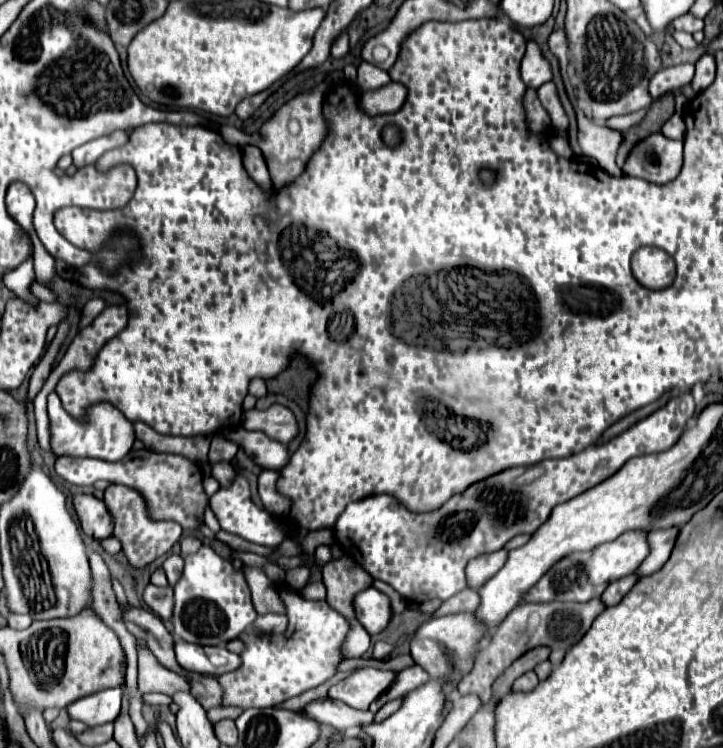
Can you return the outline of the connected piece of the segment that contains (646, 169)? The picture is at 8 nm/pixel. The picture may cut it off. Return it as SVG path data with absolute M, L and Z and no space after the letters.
M651 134L629 154L625 176L643 178L653 184L667 184L677 178L683 164L683 142L669 140L663 134Z

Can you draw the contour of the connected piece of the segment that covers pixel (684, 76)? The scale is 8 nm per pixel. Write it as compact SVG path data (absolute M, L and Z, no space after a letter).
M681 64L681 66L671 66L671 68L663 68L659 70L651 84L649 84L649 92L653 96L663 96L665 92L671 92L679 86L685 86L693 80L693 72L695 66L693 64Z

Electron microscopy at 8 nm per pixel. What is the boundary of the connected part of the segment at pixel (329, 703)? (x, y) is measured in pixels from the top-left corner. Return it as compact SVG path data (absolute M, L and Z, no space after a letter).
M321 698L317 702L311 702L303 708L313 720L321 722L321 724L331 724L337 730L349 730L349 728L361 728L373 722L375 714L371 710L363 712L363 710L355 710L339 700L331 700L331 698Z

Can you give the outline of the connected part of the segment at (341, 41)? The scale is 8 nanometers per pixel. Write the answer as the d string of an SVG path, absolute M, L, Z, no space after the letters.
M341 32L341 36L337 36L337 38L333 40L333 46L331 46L331 56L333 56L333 58L341 58L341 56L345 56L345 54L347 54L347 50L349 50L347 34L345 34L345 32Z

